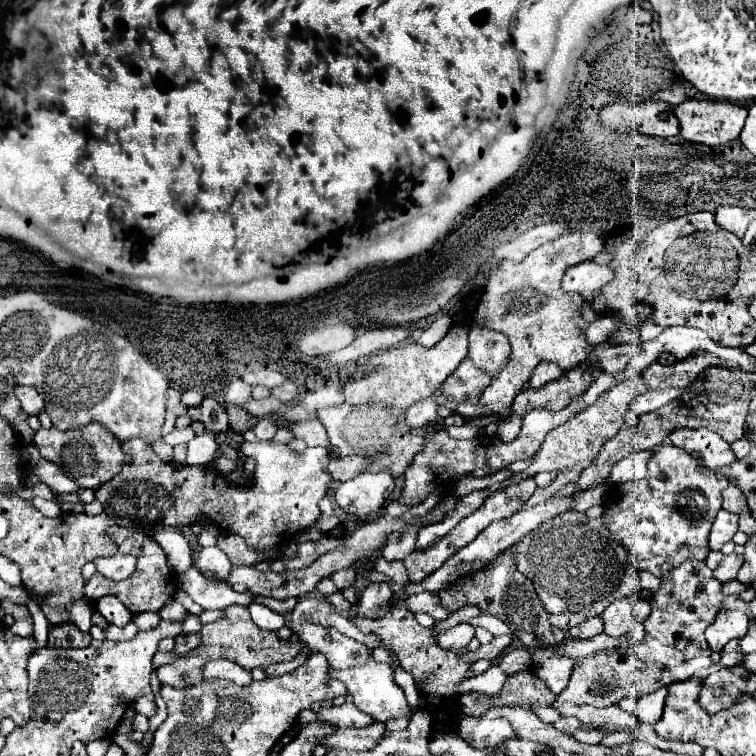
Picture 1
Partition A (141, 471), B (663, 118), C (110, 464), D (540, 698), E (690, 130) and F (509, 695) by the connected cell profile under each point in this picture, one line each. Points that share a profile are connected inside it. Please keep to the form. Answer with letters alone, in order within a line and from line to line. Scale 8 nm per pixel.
A
B
C
D F
E

